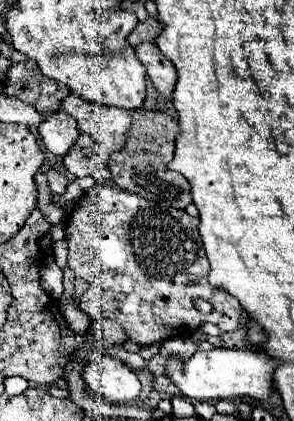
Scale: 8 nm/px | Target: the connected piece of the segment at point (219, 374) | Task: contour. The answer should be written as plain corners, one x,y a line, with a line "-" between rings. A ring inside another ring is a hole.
211,349
197,351
187,361
169,355
165,361
165,375
183,391
185,397
193,401
219,401
219,399
239,399
251,397
255,401
265,401
273,387
273,369
277,361
265,355
265,351
235,351
235,349

